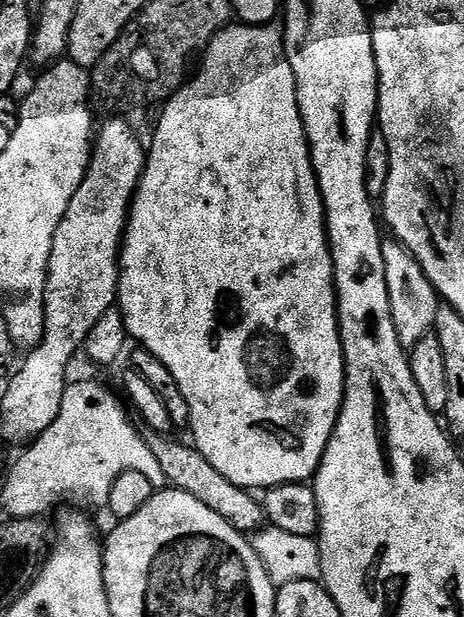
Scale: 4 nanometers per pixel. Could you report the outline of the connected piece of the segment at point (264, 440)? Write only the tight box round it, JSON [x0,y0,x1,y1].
[118,23,344,491]

